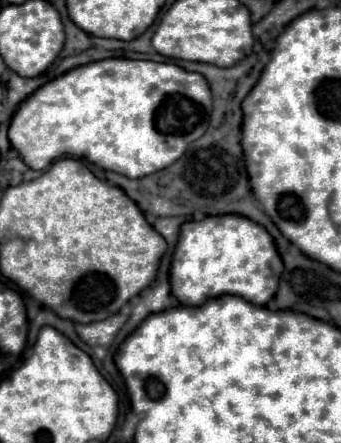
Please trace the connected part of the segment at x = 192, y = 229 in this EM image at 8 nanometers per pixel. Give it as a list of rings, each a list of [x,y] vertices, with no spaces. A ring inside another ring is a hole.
[[[215,215],[203,221],[187,221],[181,225],[181,235],[171,261],[171,287],[173,295],[187,305],[201,305],[205,299],[219,295],[239,295],[253,305],[265,305],[277,291],[279,277],[283,273],[283,259],[275,247],[273,237],[259,223],[241,215]]]

